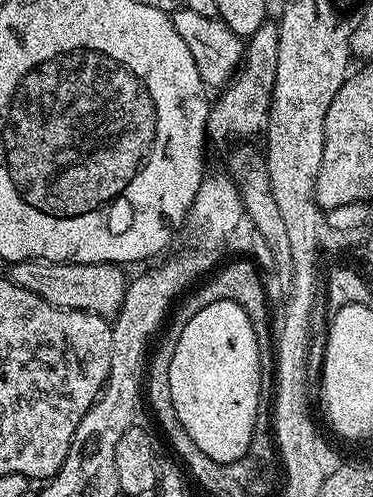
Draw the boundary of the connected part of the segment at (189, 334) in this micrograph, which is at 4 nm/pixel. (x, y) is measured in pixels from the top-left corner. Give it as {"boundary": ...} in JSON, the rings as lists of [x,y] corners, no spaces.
{"boundary":[[[211,302],[190,316],[185,325],[180,325],[175,358],[171,358],[171,402],[177,411],[177,423],[207,458],[218,462],[242,459],[249,452],[259,399],[256,334],[248,324],[247,314],[235,302]]]}

